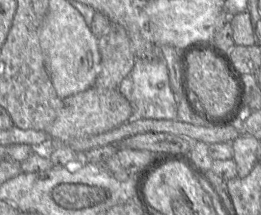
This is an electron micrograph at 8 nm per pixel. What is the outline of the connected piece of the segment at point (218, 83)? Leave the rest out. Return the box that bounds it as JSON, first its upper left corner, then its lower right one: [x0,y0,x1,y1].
[188,48,240,119]

